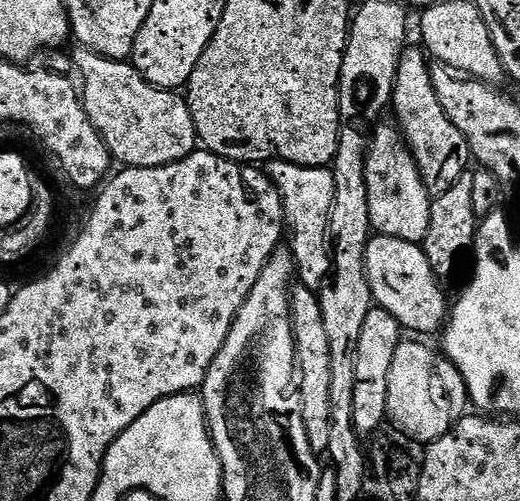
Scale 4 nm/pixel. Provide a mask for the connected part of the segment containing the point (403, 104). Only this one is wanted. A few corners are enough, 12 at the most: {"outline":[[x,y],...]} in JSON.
{"outline":[[421,49],[402,52],[392,111],[426,191],[448,192],[472,159],[444,116]]}

